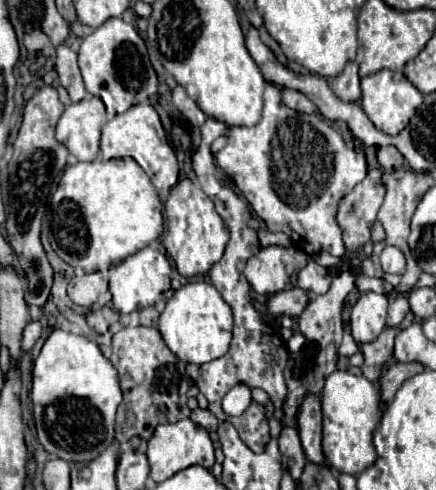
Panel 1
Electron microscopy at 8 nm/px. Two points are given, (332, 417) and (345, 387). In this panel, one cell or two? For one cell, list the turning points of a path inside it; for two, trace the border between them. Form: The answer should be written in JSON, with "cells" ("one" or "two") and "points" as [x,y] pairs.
{"cells":"one","points":[[342,404]]}

